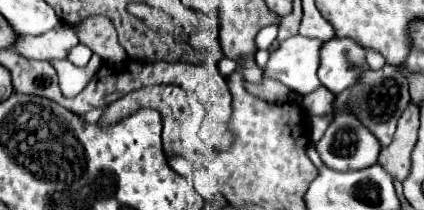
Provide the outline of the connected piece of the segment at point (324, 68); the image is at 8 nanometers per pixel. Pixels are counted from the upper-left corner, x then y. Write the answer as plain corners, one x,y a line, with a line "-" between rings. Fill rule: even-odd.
332,38
322,44
318,78
330,92
340,94
356,82
364,62
366,54
360,44
348,38

